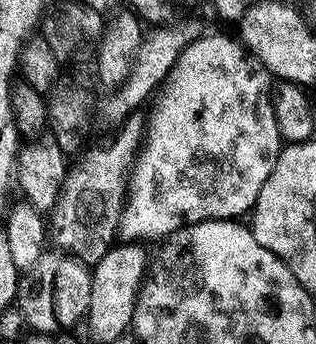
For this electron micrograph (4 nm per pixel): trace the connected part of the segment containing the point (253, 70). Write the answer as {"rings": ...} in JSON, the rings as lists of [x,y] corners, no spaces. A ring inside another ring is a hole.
{"rings":[[[221,34],[203,36],[197,42],[192,42],[175,64],[175,68],[169,74],[169,78],[160,87],[155,101],[152,103],[153,115],[147,118],[147,137],[141,147],[141,152],[137,156],[137,163],[133,165],[133,173],[129,176],[129,192],[125,199],[125,214],[121,218],[121,233],[119,235],[122,243],[145,244],[153,242],[156,238],[160,240],[168,239],[169,235],[181,230],[185,226],[194,226],[204,222],[231,222],[241,220],[252,211],[259,200],[259,192],[263,192],[263,184],[271,180],[271,172],[275,172],[275,164],[279,160],[283,143],[277,119],[266,117],[265,126],[261,123],[261,118],[257,115],[257,109],[261,106],[261,98],[268,99],[271,94],[271,75],[266,70],[264,64],[252,57],[248,50],[241,45],[236,37],[224,38]]]}

